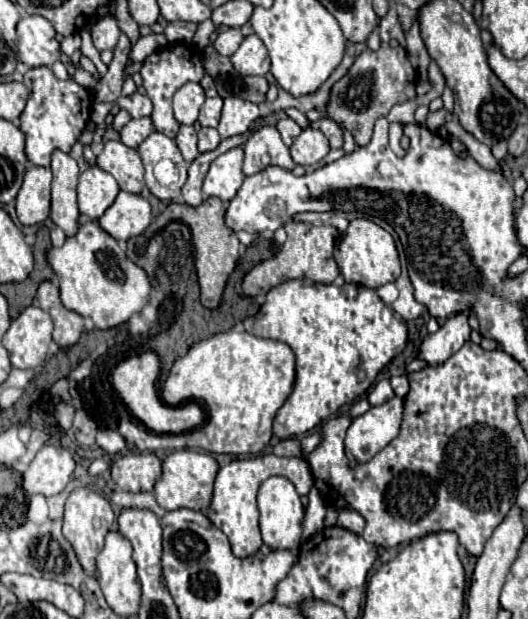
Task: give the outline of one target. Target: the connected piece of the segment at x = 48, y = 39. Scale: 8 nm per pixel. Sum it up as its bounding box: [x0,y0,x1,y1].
[17,16,61,68]

